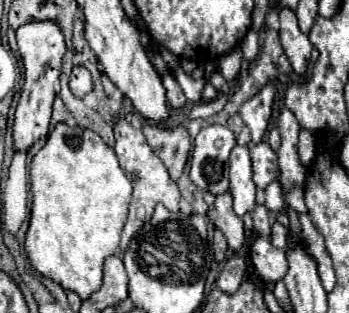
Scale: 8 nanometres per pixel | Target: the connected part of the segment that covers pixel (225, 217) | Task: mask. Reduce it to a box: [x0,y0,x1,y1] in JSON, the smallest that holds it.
[214,191,244,251]

